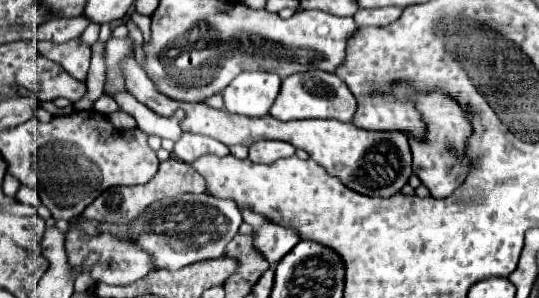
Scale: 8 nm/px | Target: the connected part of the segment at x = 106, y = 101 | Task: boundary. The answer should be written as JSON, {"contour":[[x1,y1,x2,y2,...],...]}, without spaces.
{"contour":[[101,95,101,97,93,103,93,109,99,111,99,113,103,113,103,115,109,115,109,113,113,113,113,111,119,111,119,105,115,103,113,97]]}

